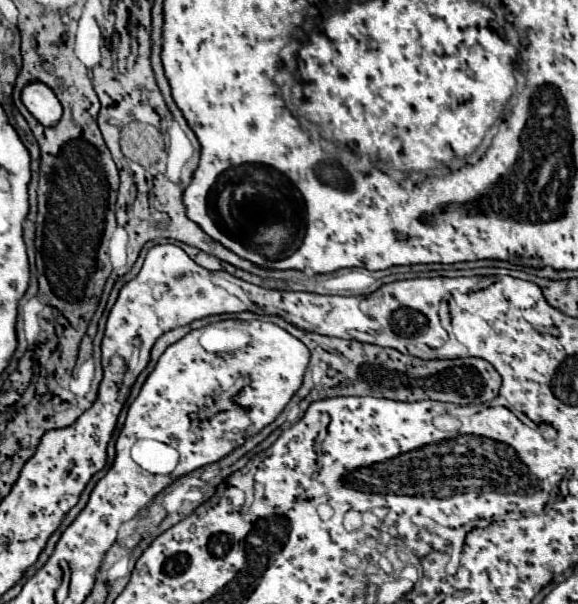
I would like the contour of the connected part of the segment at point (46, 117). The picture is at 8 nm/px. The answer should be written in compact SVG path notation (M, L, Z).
M41 82L29 84L23 88L23 104L25 108L37 118L39 124L43 124L45 128L53 128L63 114L63 108L57 100L57 96L53 94L53 90Z

